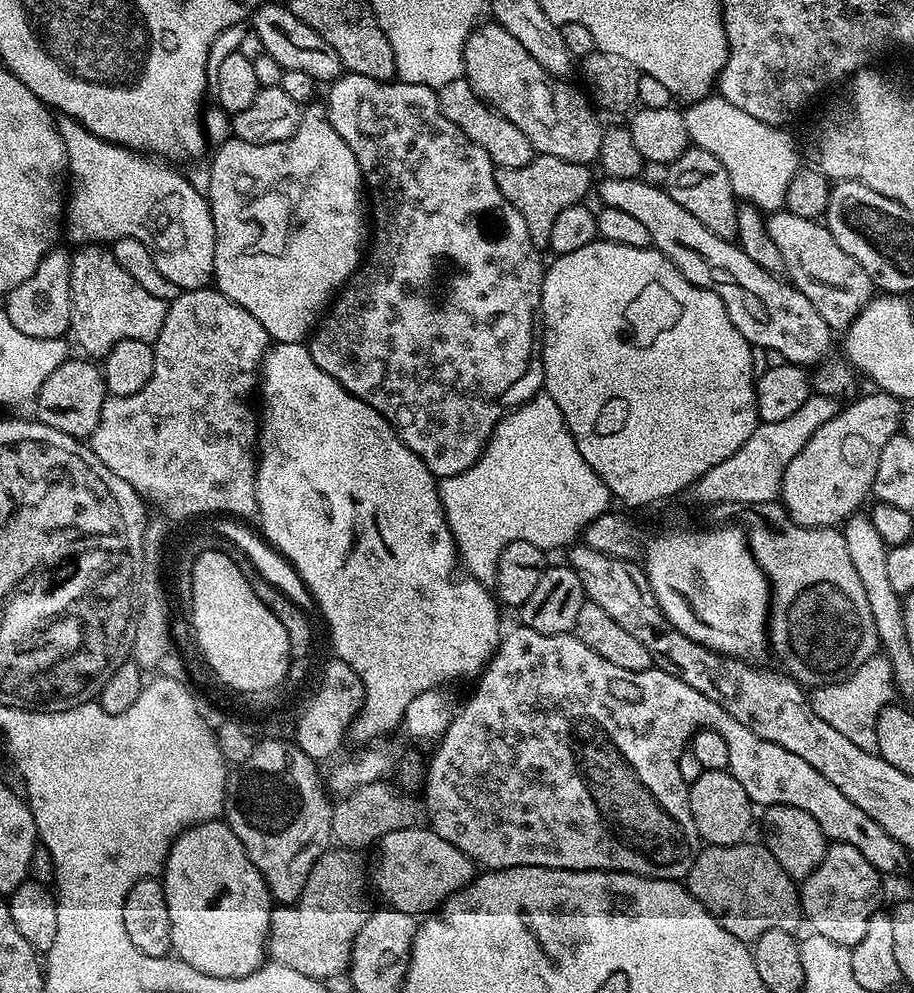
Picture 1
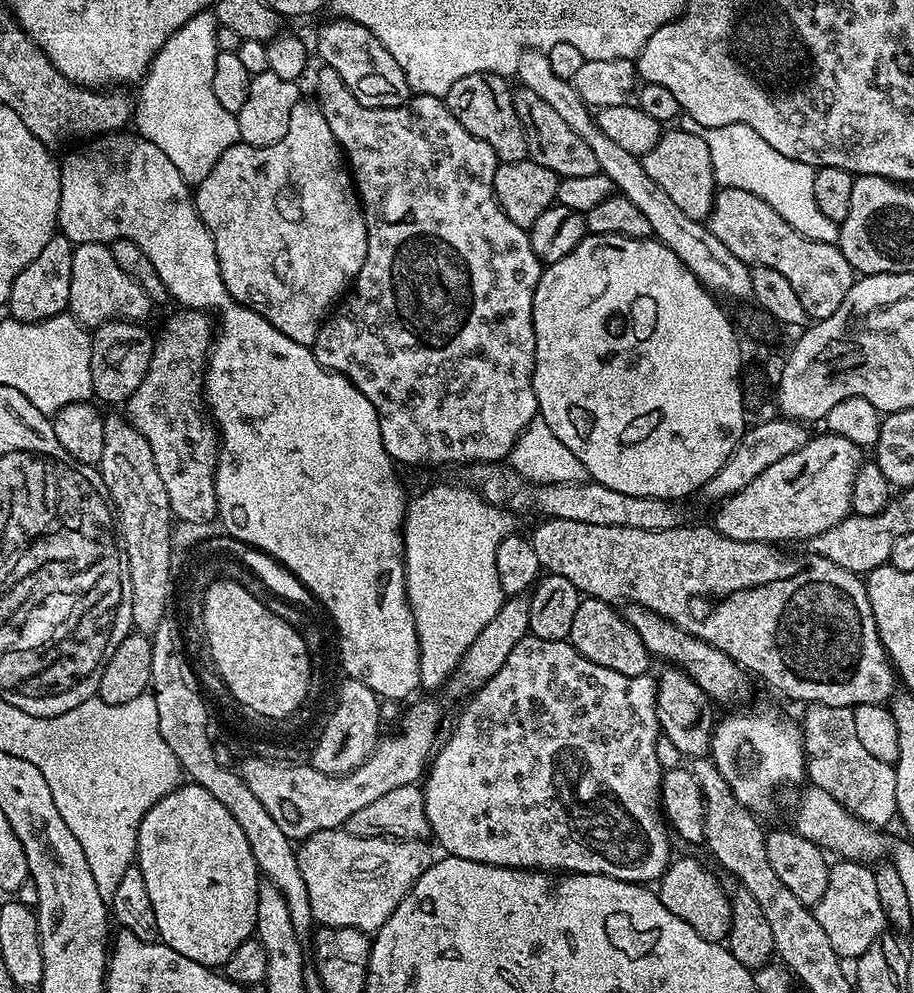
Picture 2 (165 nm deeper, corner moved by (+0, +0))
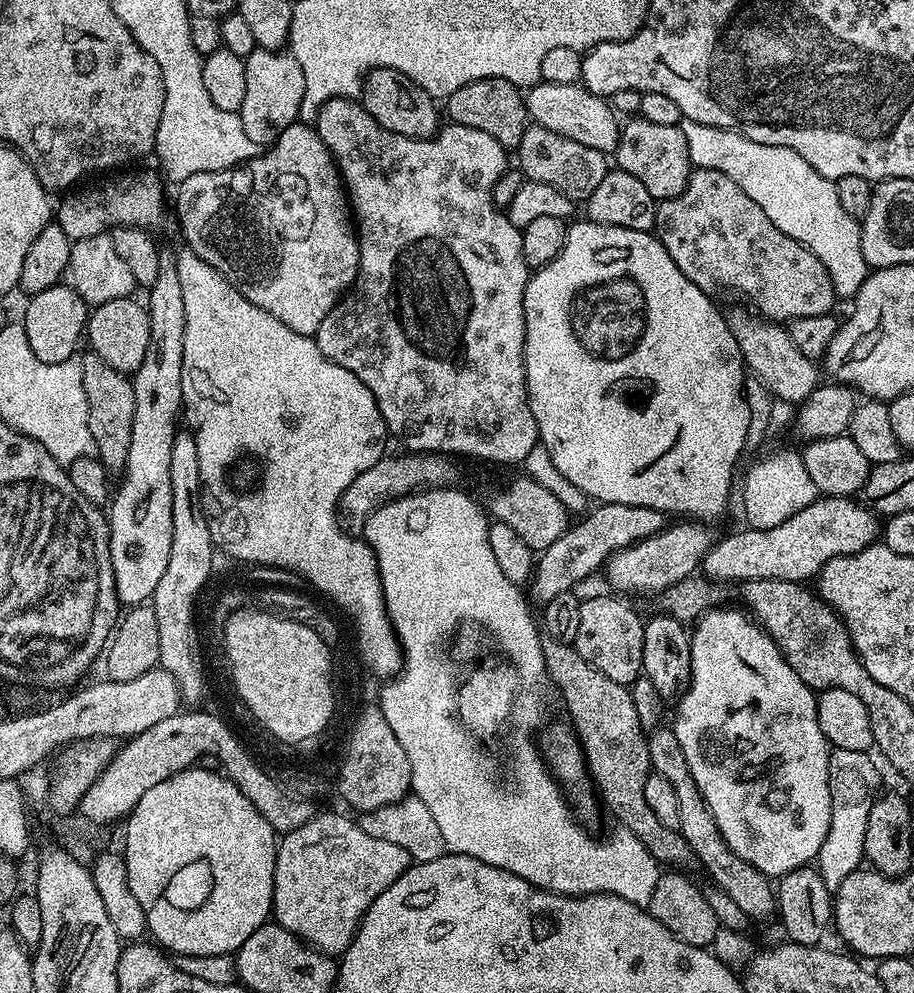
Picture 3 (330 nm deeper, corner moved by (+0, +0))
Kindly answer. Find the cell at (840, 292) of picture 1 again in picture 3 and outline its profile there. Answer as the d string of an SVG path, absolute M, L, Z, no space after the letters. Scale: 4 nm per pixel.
M696 168L692 177L686 182L686 190L682 190L682 194L657 203L654 235L657 240L662 242L662 246L666 246L666 254L670 254L670 258L674 258L674 266L678 266L678 270L682 270L682 274L686 274L686 278L690 278L690 282L694 282L694 286L698 286L709 294L716 294L719 288L732 287L734 291L741 292L753 304L751 307L765 321L791 322L798 318L827 316L833 311L832 307L838 303L834 282L830 282L830 274L826 274L826 266L822 266L822 262L818 262L818 258L814 258L814 254L810 250L806 250L806 246L802 246L798 242L794 242L794 238L782 234L782 230L778 230L778 226L774 226L774 222L770 222L770 218L766 218L762 206L758 206L758 202L754 202L754 198L750 198L750 194L746 194L746 190L742 190L742 186L738 186L738 182L730 182L730 178L726 178L726 174L722 174L718 170Z

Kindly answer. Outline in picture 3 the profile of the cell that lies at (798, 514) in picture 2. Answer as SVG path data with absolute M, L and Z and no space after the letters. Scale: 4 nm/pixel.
M704 522L672 523L665 526L658 534L654 534L637 544L631 544L628 548L624 548L620 552L615 552L612 556L609 556L606 573L608 572L609 582L617 588L617 590L615 589L617 593L656 592L655 594L663 594L670 586L674 586L686 577L693 575L701 567L705 554L711 550L714 543L714 535L712 536L711 530L708 529L711 527Z

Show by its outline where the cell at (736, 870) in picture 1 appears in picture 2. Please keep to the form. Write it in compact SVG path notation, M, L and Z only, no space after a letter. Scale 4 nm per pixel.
M692 856L673 859L664 875L658 881L658 895L662 906L670 910L670 914L678 914L686 926L690 926L702 938L724 942L728 939L728 931L732 925L728 889L700 860Z

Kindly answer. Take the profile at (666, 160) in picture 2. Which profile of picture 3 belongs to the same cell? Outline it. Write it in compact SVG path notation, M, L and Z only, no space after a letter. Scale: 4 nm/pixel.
M639 118L623 121L616 143L614 164L615 167L626 170L626 174L634 174L634 178L638 178L638 182L642 182L642 186L646 186L646 190L650 190L658 202L682 194L694 171L686 138L678 126L657 126L654 122Z

